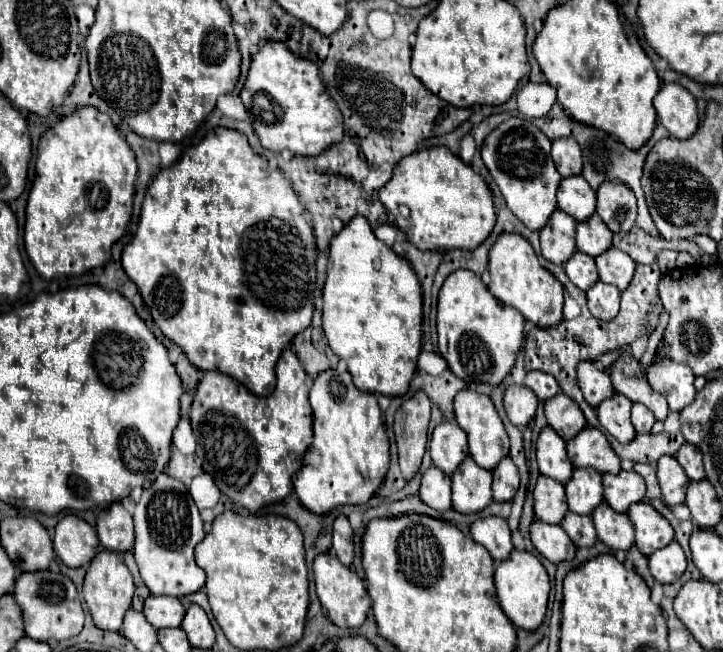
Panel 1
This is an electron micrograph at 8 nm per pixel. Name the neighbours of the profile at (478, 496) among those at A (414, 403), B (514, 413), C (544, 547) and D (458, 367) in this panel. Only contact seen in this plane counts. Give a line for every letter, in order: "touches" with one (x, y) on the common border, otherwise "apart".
A: apart
B: apart
C: apart
D: apart

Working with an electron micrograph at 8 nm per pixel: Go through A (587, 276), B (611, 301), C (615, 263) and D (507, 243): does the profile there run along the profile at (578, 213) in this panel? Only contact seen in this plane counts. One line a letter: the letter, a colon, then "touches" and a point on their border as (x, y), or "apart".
A: apart
B: apart
C: apart
D: apart

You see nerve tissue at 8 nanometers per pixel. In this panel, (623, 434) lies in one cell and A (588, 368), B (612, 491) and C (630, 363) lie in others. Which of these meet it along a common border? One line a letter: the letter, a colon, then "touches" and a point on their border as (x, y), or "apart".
A: touches (605, 399)
B: apart
C: touches (625, 396)

